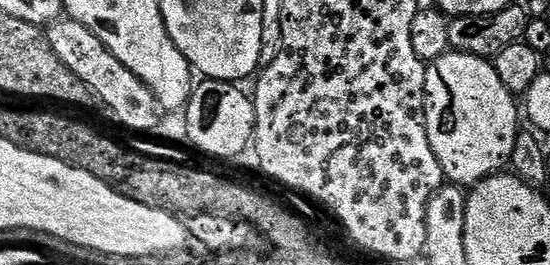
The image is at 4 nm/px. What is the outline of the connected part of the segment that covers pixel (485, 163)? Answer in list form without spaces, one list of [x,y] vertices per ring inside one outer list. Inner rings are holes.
[[[449,52],[438,56],[438,60],[427,63],[426,88],[424,89],[424,123],[430,136],[430,148],[442,164],[445,179],[453,186],[471,188],[484,178],[501,173],[511,163],[516,126],[518,102],[514,95],[498,80],[495,65],[487,58]]]

